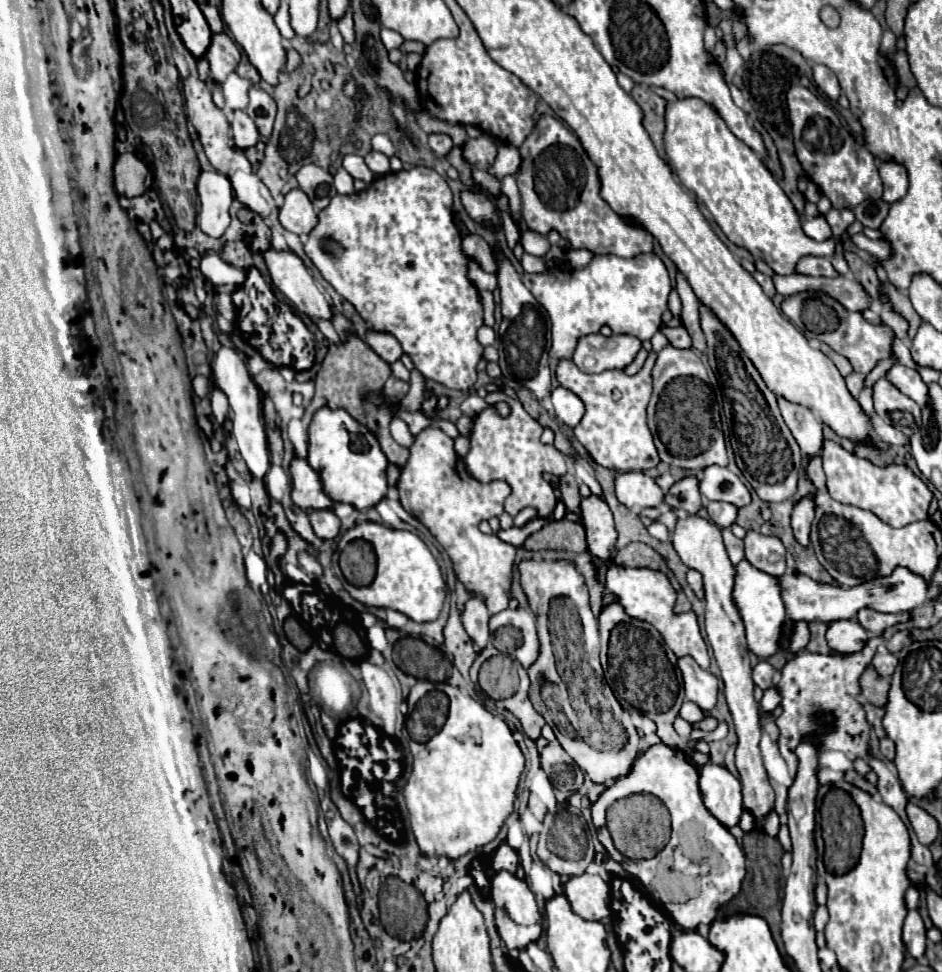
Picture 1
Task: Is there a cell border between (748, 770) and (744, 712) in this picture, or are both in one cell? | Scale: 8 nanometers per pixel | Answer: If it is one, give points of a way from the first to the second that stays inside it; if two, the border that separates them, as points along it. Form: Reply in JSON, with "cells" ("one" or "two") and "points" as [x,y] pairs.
{"cells":"one","points":[[744,740]]}

